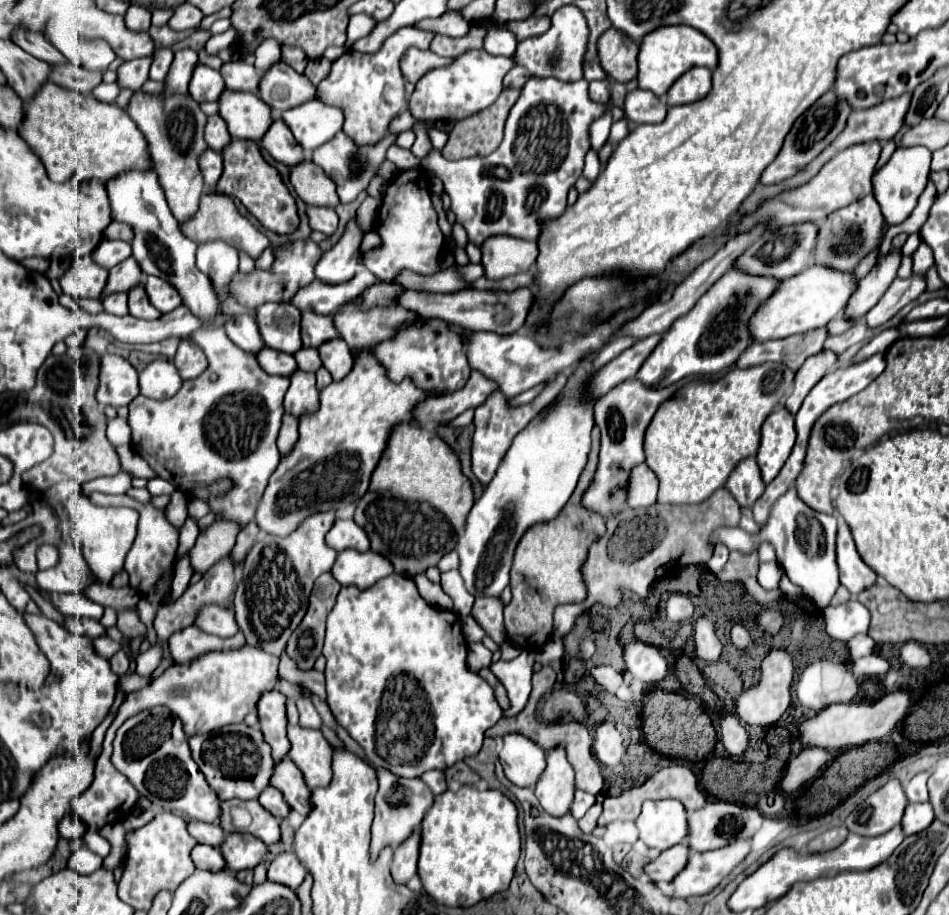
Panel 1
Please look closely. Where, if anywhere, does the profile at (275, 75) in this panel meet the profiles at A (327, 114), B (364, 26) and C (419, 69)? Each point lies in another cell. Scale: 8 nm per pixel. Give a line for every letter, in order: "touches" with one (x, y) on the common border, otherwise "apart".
A: touches (296, 105)
B: apart
C: apart

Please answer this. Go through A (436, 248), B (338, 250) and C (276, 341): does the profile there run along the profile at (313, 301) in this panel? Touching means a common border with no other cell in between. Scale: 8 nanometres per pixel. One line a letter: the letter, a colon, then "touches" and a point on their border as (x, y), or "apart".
A: touches (375, 275)
B: touches (337, 283)
C: touches (295, 306)

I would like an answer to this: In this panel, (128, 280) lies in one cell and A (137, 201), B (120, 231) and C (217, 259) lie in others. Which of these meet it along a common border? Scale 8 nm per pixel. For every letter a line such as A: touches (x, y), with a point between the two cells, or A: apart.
A: touches (138, 264)
B: apart
C: apart

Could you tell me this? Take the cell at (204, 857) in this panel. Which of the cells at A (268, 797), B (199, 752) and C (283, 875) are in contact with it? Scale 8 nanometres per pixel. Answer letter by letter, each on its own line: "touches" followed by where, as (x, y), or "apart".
A: apart
B: apart
C: apart

